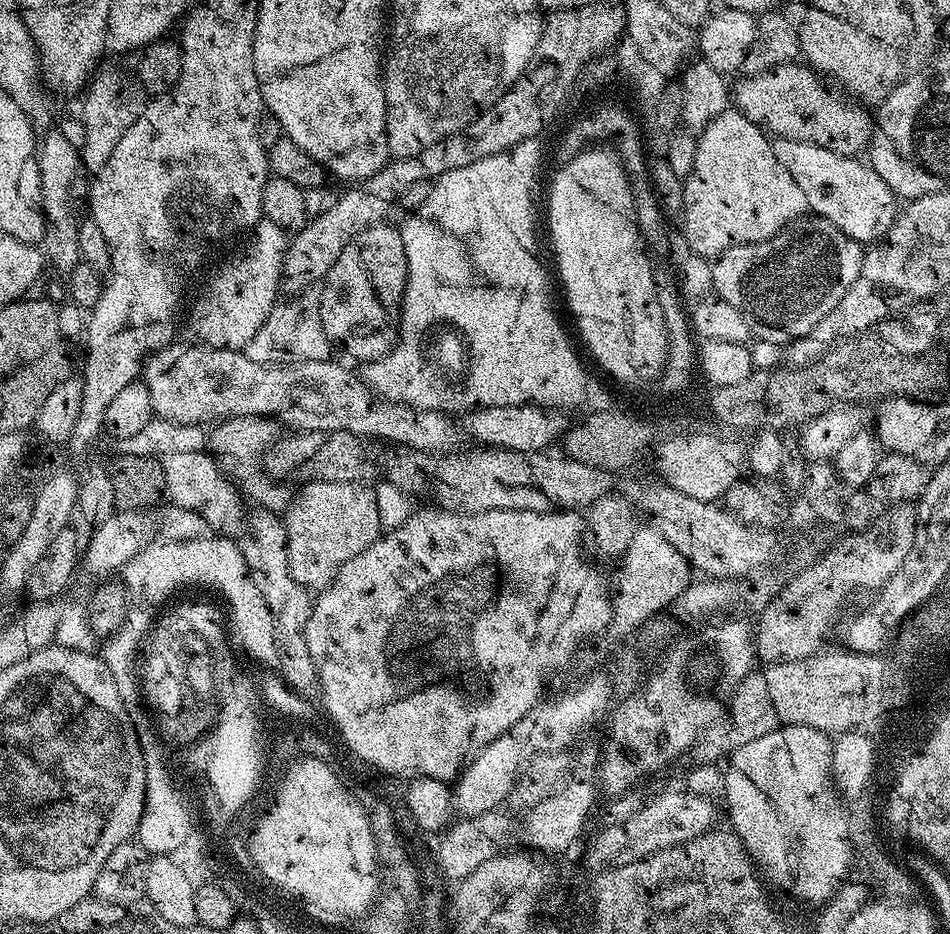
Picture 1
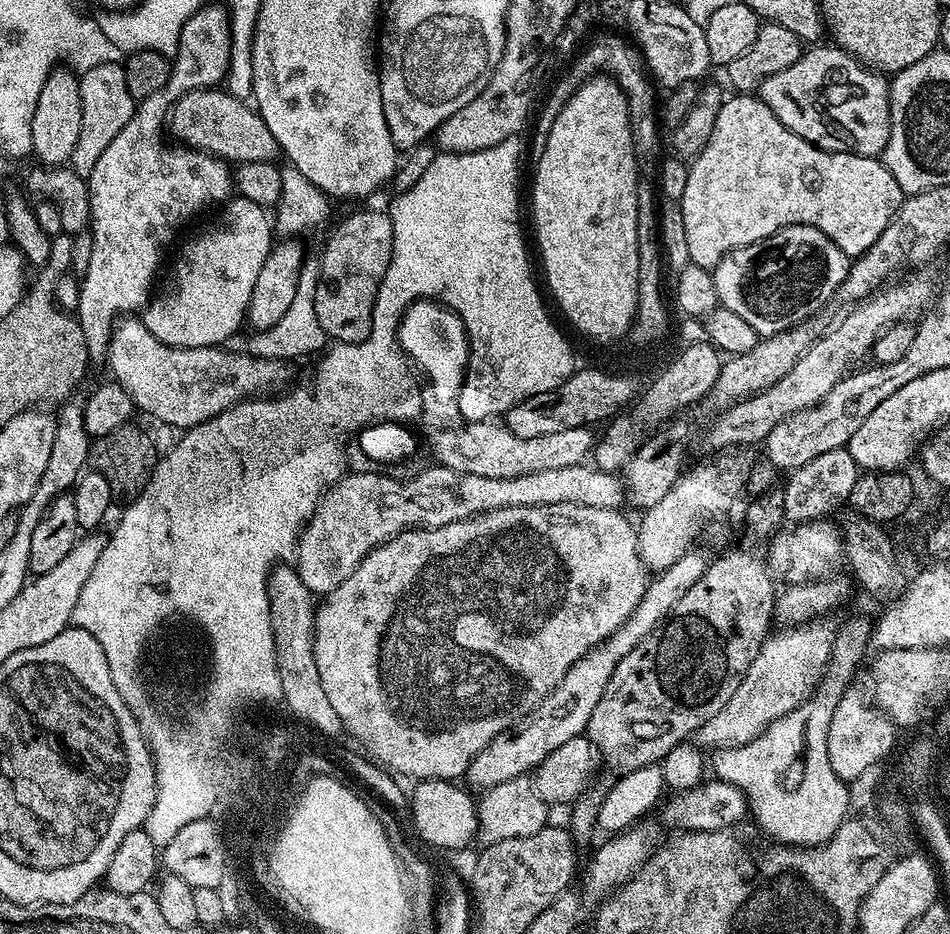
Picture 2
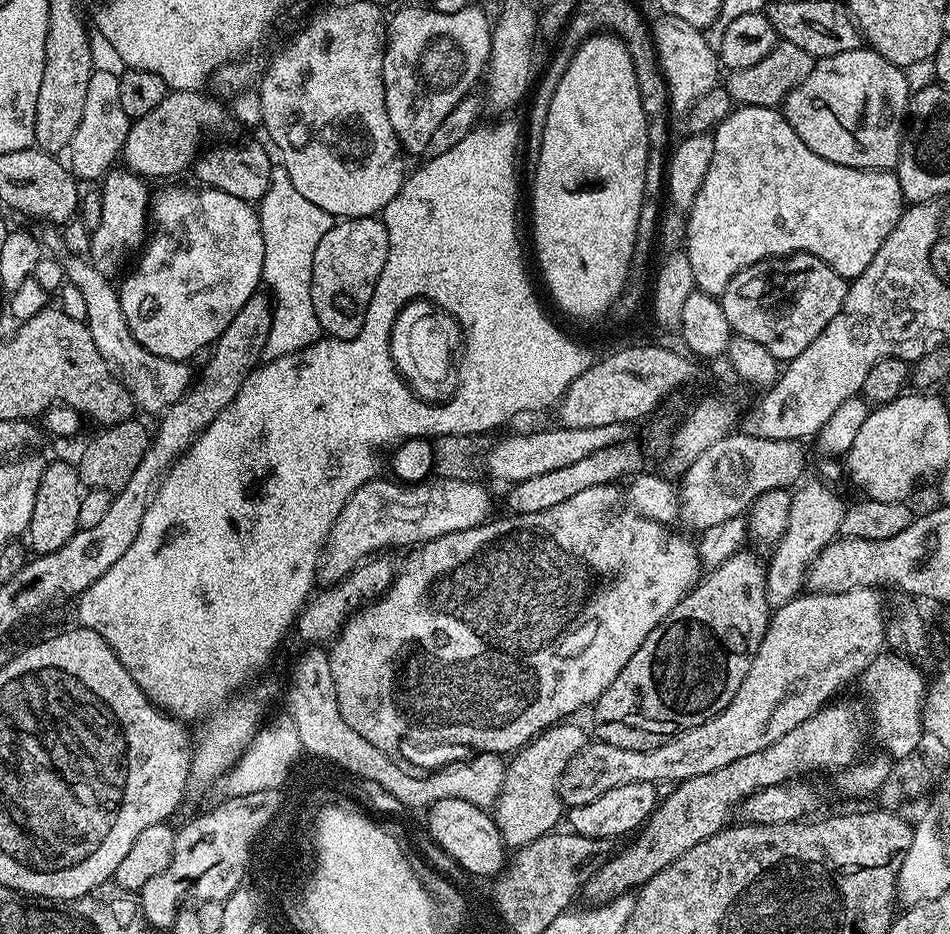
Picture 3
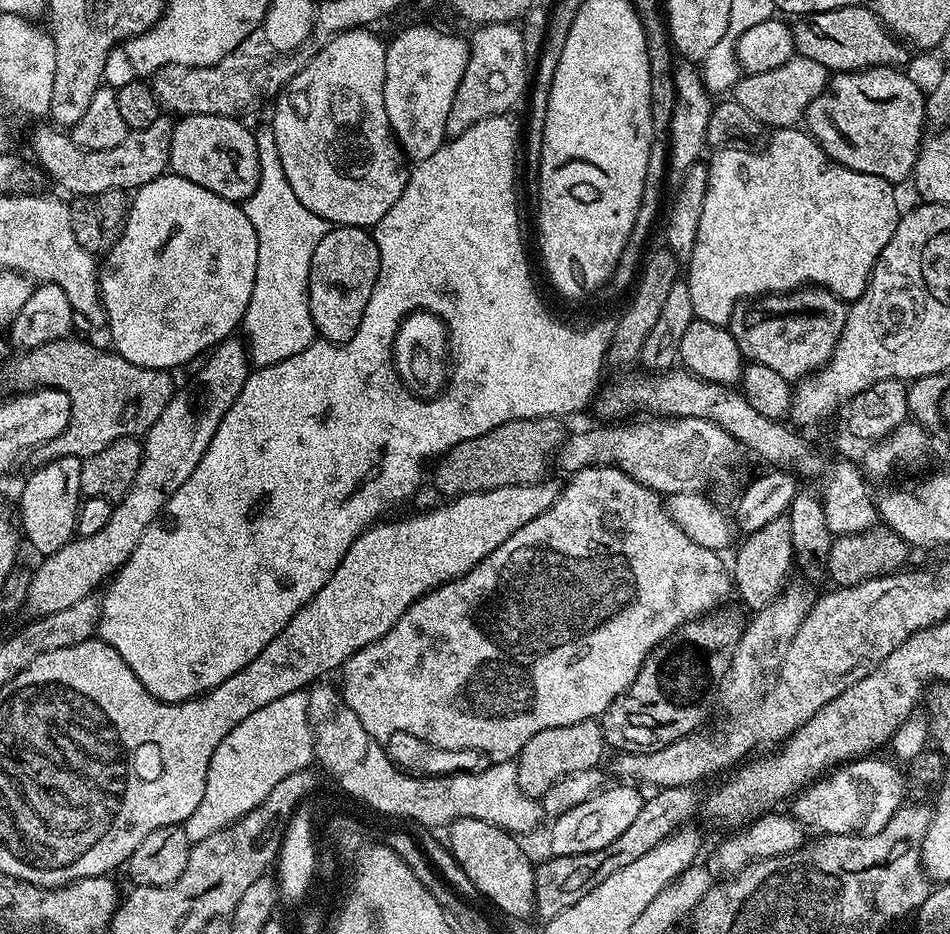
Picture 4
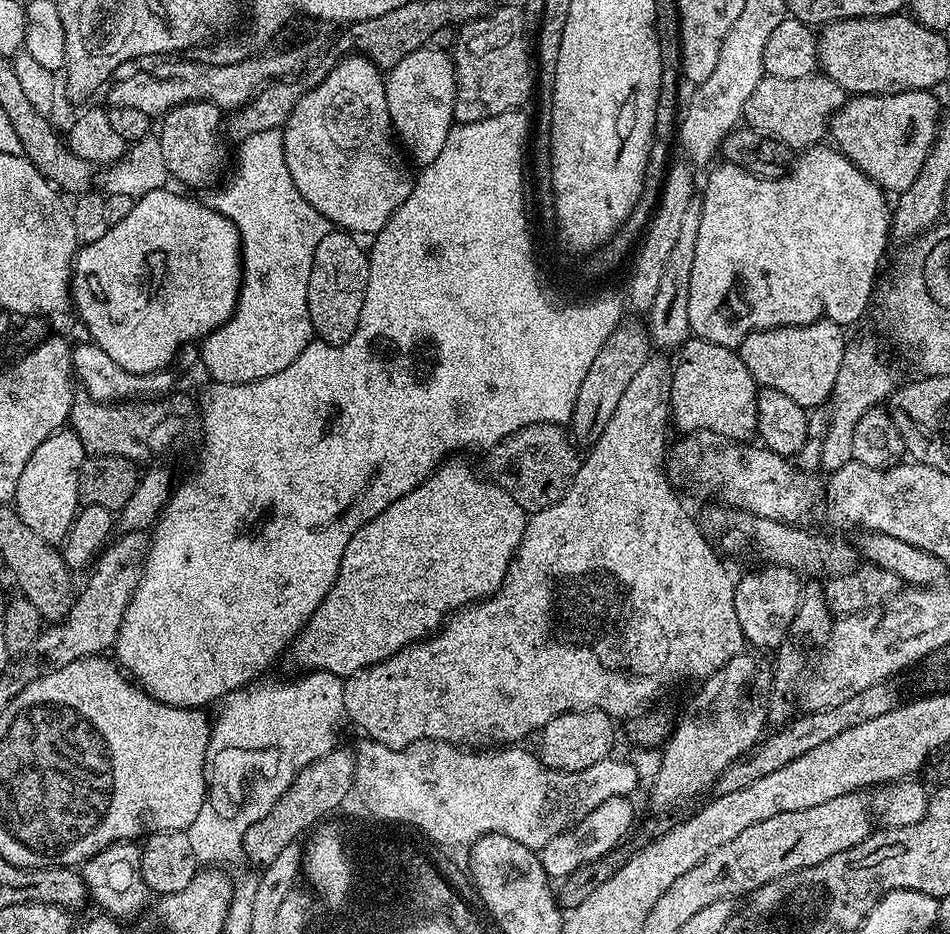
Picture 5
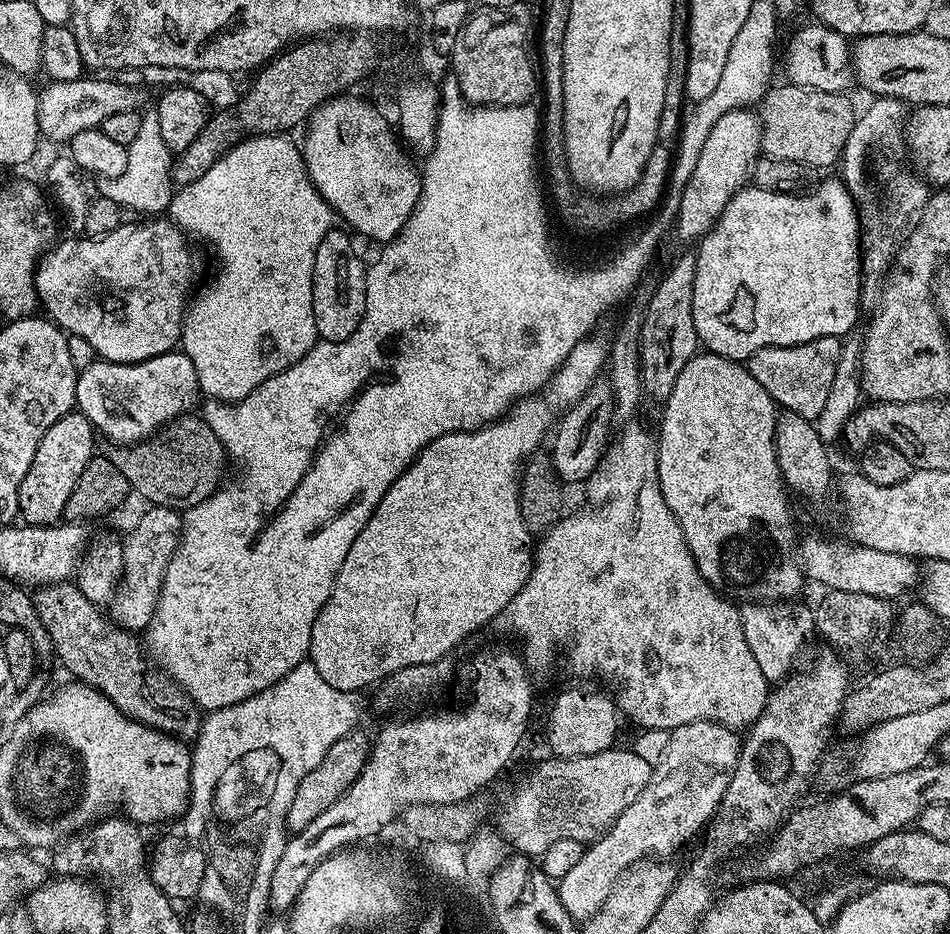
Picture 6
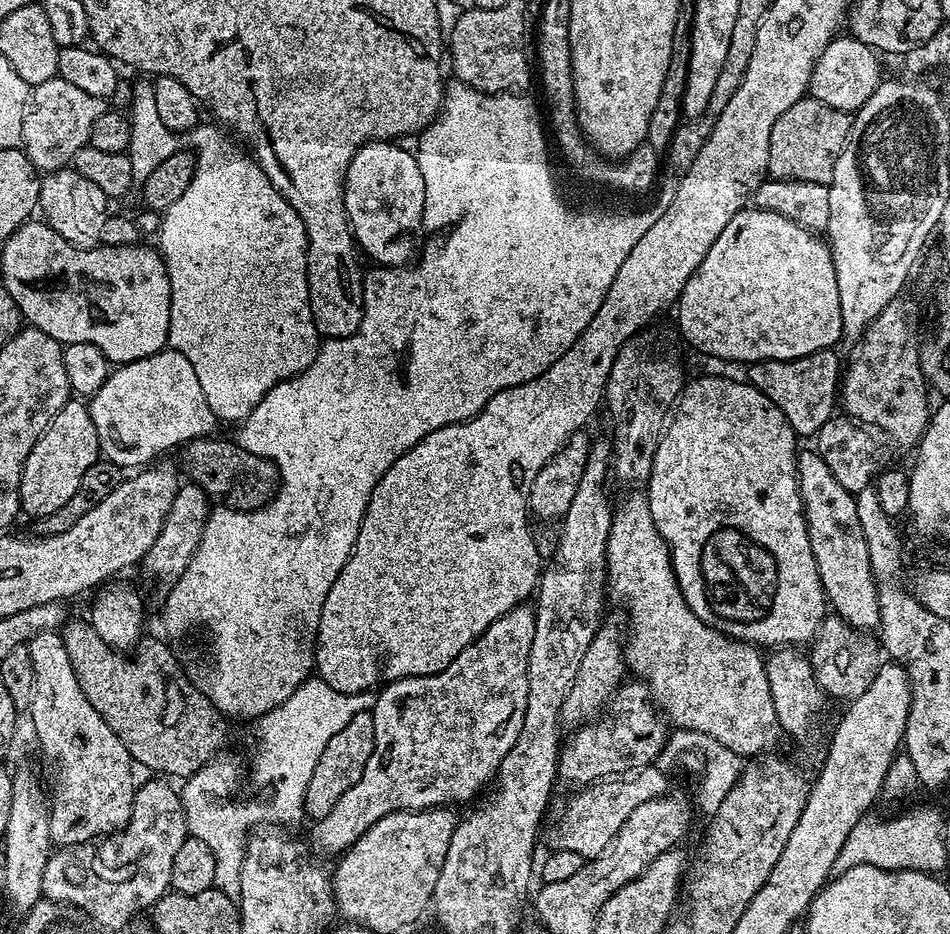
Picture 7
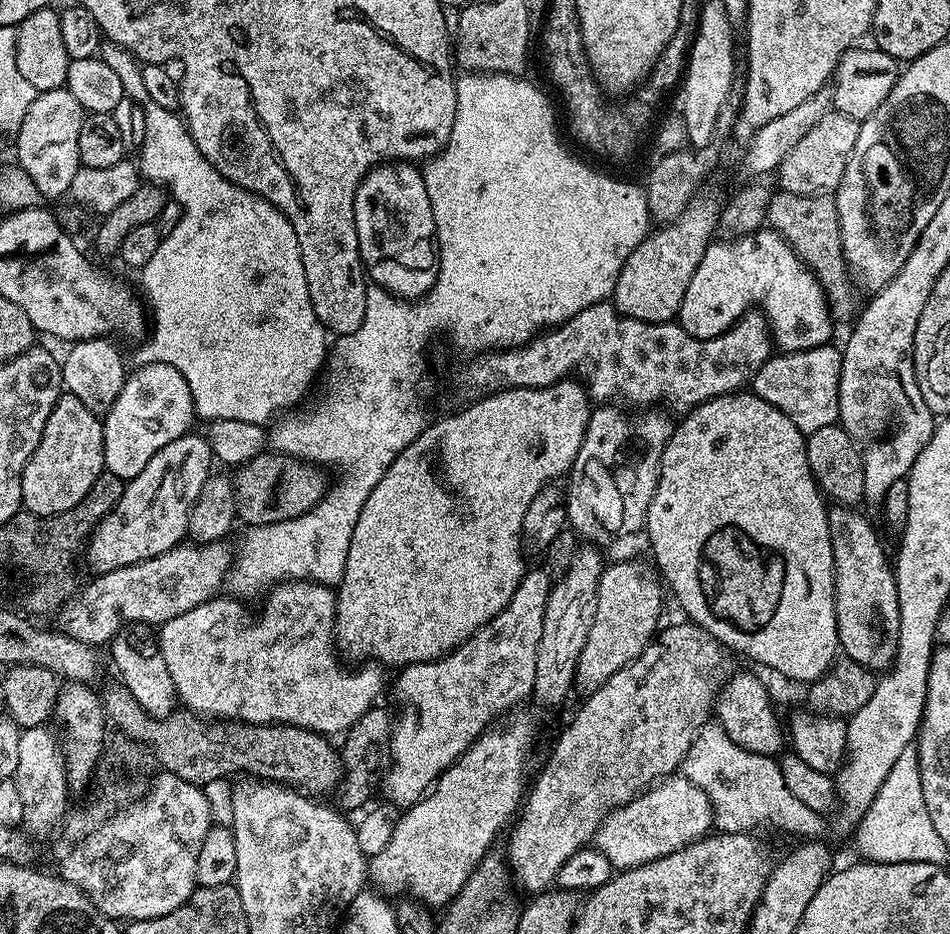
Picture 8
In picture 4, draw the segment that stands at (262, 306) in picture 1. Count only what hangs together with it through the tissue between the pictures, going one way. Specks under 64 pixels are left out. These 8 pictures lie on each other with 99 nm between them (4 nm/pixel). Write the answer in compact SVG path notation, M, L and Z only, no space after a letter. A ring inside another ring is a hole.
M163 174L153 181L137 189L131 197L127 215L122 220L124 233L112 244L108 257L102 260L98 272L100 281L100 305L104 308L104 319L108 336L112 339L111 347L116 355L126 358L139 368L163 368L177 370L183 364L191 362L195 356L203 357L205 353L216 347L222 340L227 340L232 332L241 327L246 310L250 306L250 294L254 294L254 278L258 274L258 234L254 226L250 226L250 218L246 218L243 207L237 201L218 198L218 194L210 194L206 186L197 186L186 178L175 174Z

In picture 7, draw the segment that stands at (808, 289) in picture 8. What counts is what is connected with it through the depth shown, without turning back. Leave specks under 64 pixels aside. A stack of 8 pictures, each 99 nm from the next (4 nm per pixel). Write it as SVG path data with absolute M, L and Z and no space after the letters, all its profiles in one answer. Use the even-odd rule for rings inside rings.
M745 206L741 212L730 218L726 230L718 234L714 246L710 246L710 254L702 258L702 266L686 282L678 303L675 305L676 324L684 335L684 340L692 348L705 352L708 356L717 356L720 360L737 360L743 366L757 364L760 360L793 360L794 358L806 358L806 354L821 352L827 348L835 349L836 343L841 343L844 335L842 326L842 302L838 300L838 278L832 261L832 250L827 239L823 235L815 236L811 227L799 224L797 220L786 218L777 212L771 212L759 206Z

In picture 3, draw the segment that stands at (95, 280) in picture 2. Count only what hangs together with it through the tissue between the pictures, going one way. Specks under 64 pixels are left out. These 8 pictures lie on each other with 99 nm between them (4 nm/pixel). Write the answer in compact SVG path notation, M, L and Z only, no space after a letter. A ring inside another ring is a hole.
M129 170L116 171L109 171L103 177L100 188L102 220L96 232L91 233L91 263L96 265L101 274L109 278L115 277L115 272L127 262L128 255L132 251L135 253L145 243L146 233L150 228L150 196L148 200L148 184L145 177Z

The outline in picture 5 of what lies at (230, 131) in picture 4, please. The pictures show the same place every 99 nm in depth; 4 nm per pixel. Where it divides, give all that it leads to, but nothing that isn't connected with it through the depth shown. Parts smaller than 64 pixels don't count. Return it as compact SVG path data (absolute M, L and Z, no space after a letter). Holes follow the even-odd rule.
M208 102L183 104L177 108L171 108L159 121L158 132L159 128L158 151L162 153L166 170L173 181L176 179L178 183L185 184L185 186L180 186L188 189L200 188L203 184L219 178L220 167L228 156L227 150L224 149L225 141L222 139L221 108ZM220 136L222 141L220 141Z

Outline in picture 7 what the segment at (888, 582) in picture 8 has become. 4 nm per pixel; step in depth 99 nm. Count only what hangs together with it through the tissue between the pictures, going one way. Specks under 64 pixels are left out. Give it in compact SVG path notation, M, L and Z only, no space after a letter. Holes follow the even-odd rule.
M814 450L801 451L796 457L796 477L800 487L800 497L804 503L804 517L810 534L810 550L814 550L814 562L818 566L820 581L829 605L835 615L841 616L850 626L861 630L876 630L880 626L878 612L878 590L876 579L870 566L870 550L866 550L866 534L862 534L862 522L858 522L858 506L853 493L841 486L838 478L830 474L826 462Z

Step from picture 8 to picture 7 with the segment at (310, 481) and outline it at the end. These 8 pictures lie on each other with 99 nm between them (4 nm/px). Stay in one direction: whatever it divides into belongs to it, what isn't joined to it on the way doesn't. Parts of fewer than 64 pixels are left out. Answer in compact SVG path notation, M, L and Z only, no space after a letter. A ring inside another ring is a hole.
M203 436L200 440L190 440L187 444L183 445L182 453L184 452L184 464L183 467L186 469L188 467L188 472L190 475L191 483L197 484L201 490L204 491L205 494L208 495L209 501L219 502L223 507L233 508L234 510L238 510L239 512L248 512L258 510L262 506L266 506L271 500L272 497L276 494L276 489L280 486L280 475L278 474L278 470L276 467L269 462L266 458L258 458L258 454L250 454L250 450L242 450L239 444L233 442L231 439L228 440L216 440L217 438L213 438L212 436Z

